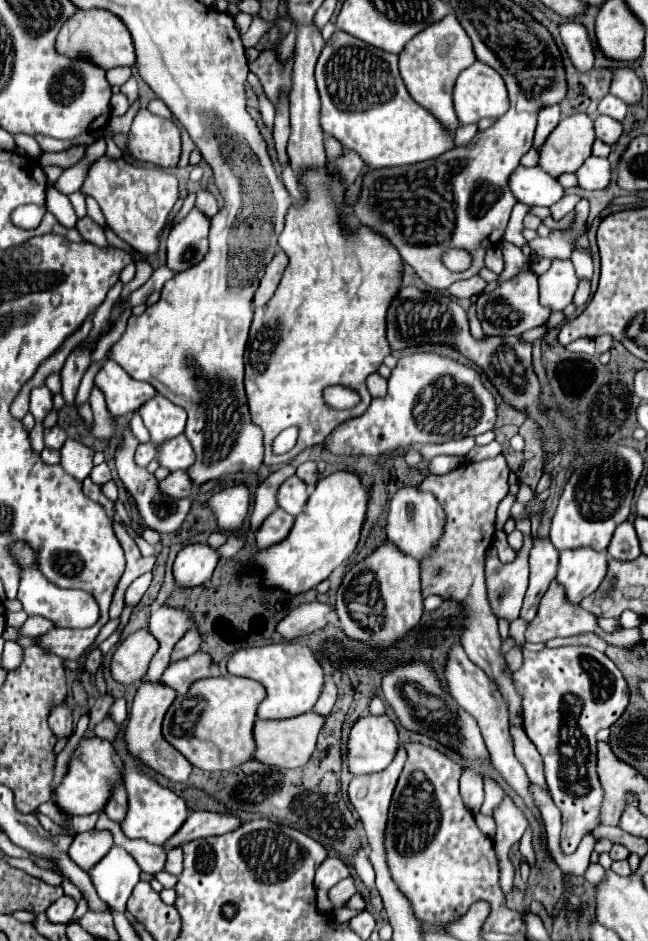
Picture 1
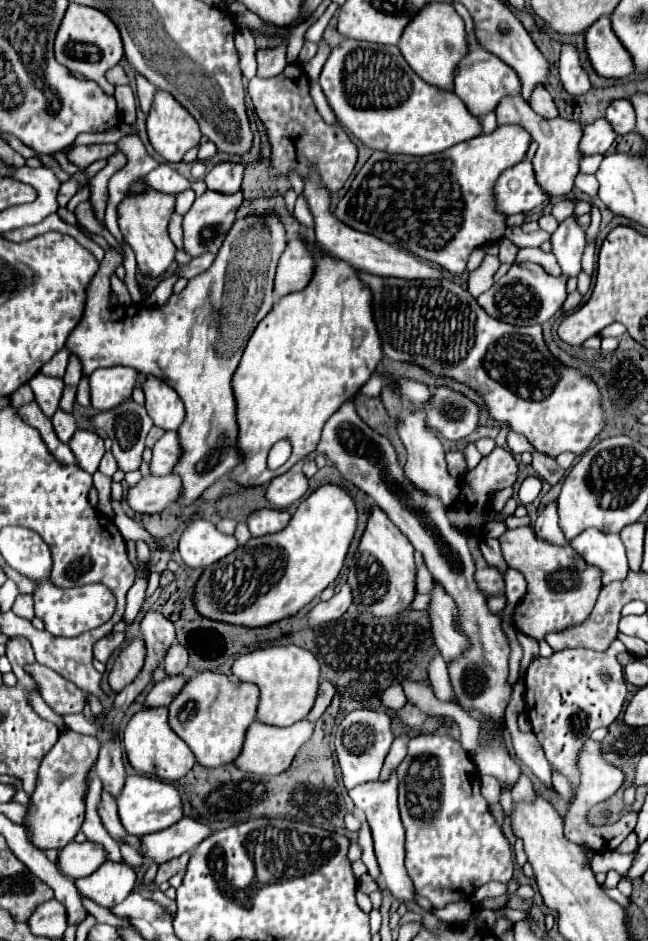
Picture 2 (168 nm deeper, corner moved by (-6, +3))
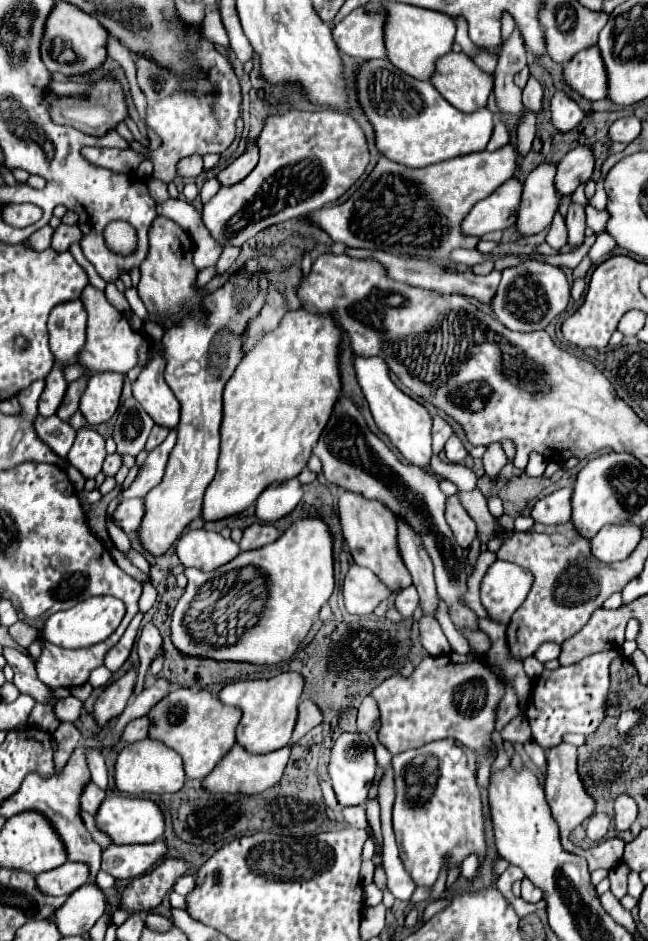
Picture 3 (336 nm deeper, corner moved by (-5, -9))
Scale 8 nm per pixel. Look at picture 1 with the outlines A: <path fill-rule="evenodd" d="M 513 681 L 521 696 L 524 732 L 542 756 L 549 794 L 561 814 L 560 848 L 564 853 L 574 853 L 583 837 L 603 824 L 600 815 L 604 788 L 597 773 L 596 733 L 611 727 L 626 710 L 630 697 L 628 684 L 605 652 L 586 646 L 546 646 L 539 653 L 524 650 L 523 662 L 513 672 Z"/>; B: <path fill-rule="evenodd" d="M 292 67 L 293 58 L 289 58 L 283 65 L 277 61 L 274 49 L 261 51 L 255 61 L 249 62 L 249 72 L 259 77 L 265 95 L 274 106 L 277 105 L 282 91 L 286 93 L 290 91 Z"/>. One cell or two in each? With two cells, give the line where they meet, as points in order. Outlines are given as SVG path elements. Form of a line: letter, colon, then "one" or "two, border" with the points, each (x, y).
A: one
B: one

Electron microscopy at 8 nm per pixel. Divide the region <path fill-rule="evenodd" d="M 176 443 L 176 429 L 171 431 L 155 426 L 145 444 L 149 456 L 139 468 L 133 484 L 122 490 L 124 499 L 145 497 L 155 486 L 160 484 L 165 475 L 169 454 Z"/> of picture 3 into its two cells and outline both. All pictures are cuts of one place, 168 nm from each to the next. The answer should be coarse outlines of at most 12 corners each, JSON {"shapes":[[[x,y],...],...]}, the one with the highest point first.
{"shapes":[[[155,426],[145,444],[147,453],[165,440],[169,430]],[[176,429],[149,452],[124,499],[145,497],[160,484]]]}

